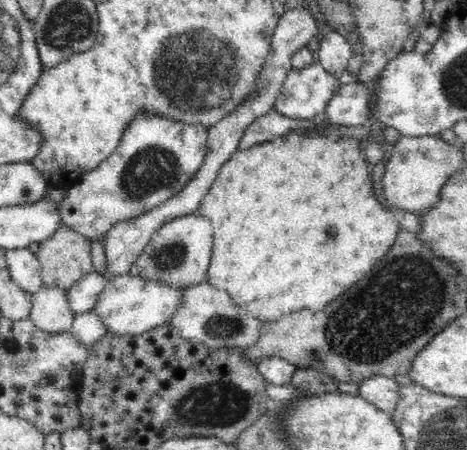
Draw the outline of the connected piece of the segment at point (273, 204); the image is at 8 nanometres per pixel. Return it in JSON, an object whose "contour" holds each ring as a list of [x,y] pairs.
{"contour":[[[314,129],[310,133],[305,133],[305,131],[301,133],[300,131],[295,135],[290,133],[284,137],[274,137],[272,141],[254,145],[246,151],[237,150],[223,165],[214,185],[204,196],[196,213],[202,218],[208,217],[214,227],[214,249],[212,249],[214,257],[212,257],[210,269],[207,271],[206,281],[214,290],[227,291],[231,301],[237,305],[240,315],[258,317],[260,321],[276,321],[280,315],[300,311],[300,309],[309,309],[312,313],[322,311],[332,299],[336,299],[338,295],[348,291],[356,281],[360,281],[360,277],[364,277],[372,269],[372,265],[376,265],[376,261],[388,253],[388,249],[392,247],[401,228],[396,217],[392,215],[392,211],[387,211],[382,207],[382,203],[377,198],[378,193],[372,189],[372,171],[368,169],[365,153],[362,149],[363,145],[352,140],[351,137],[342,137],[342,140],[336,140],[335,137],[327,135],[323,129]]]}

